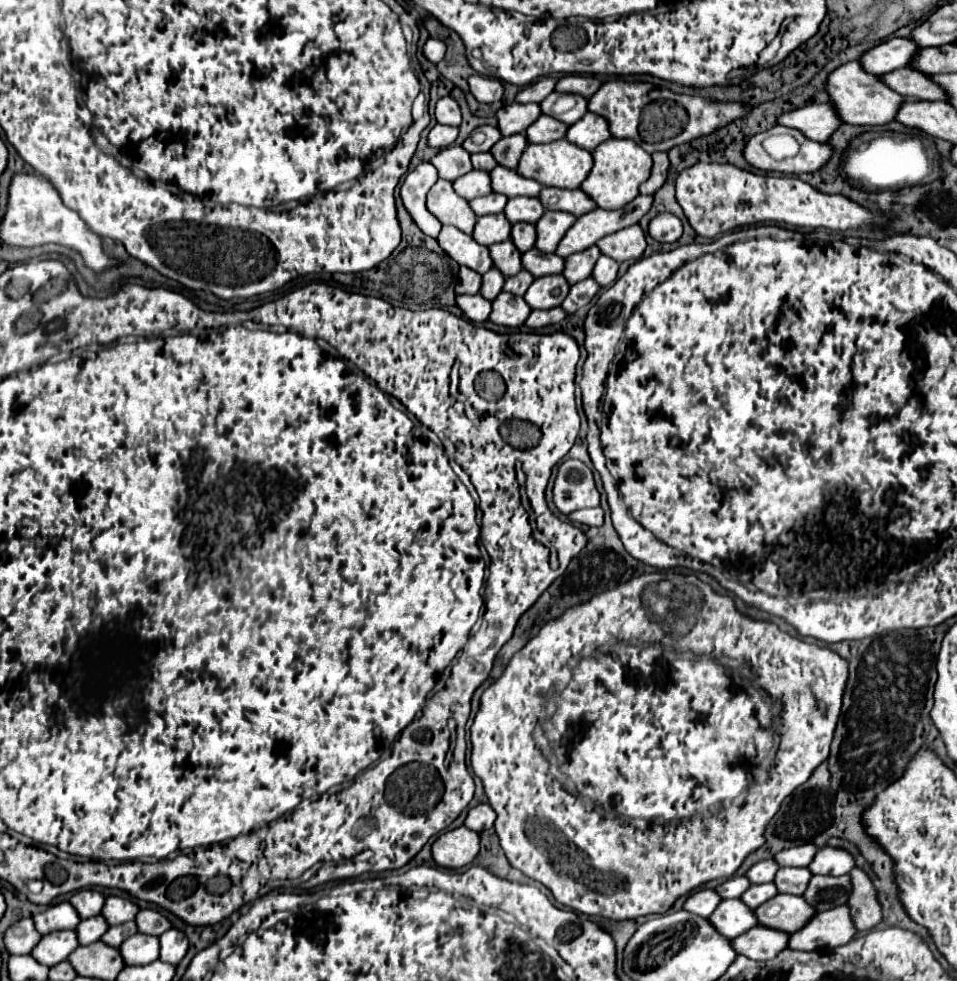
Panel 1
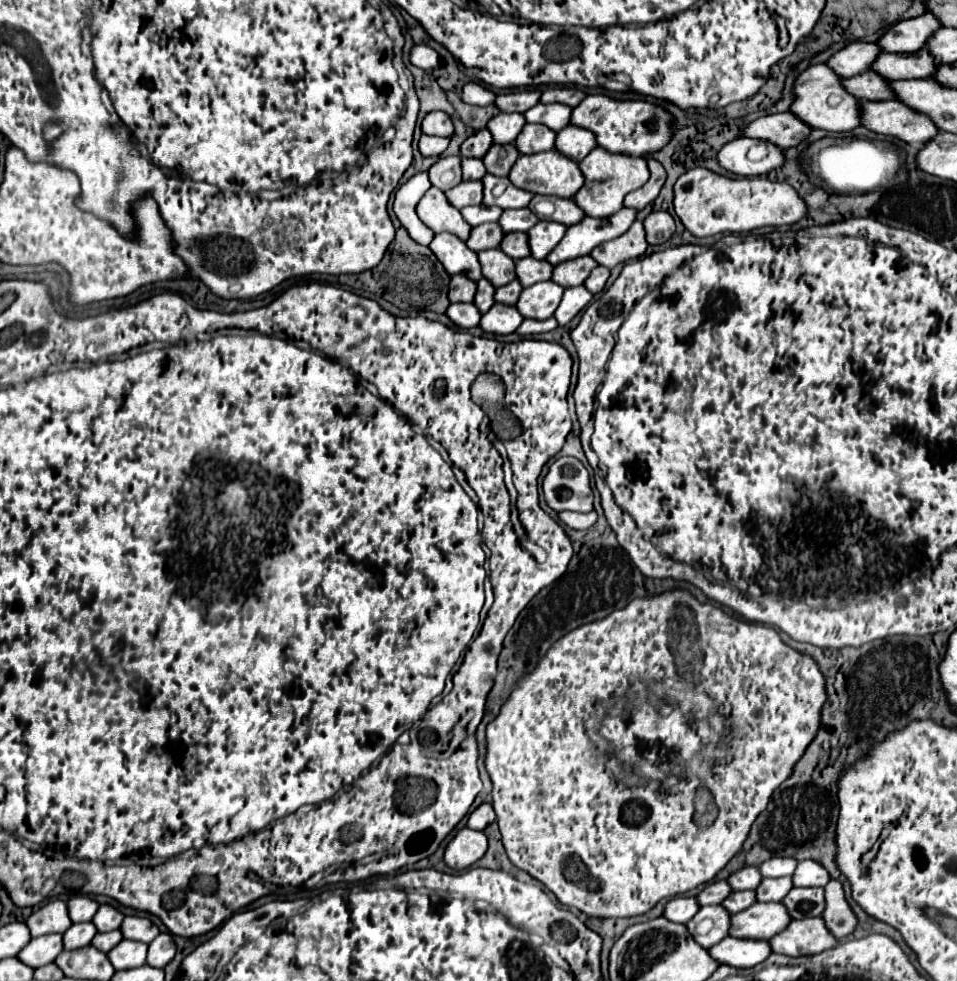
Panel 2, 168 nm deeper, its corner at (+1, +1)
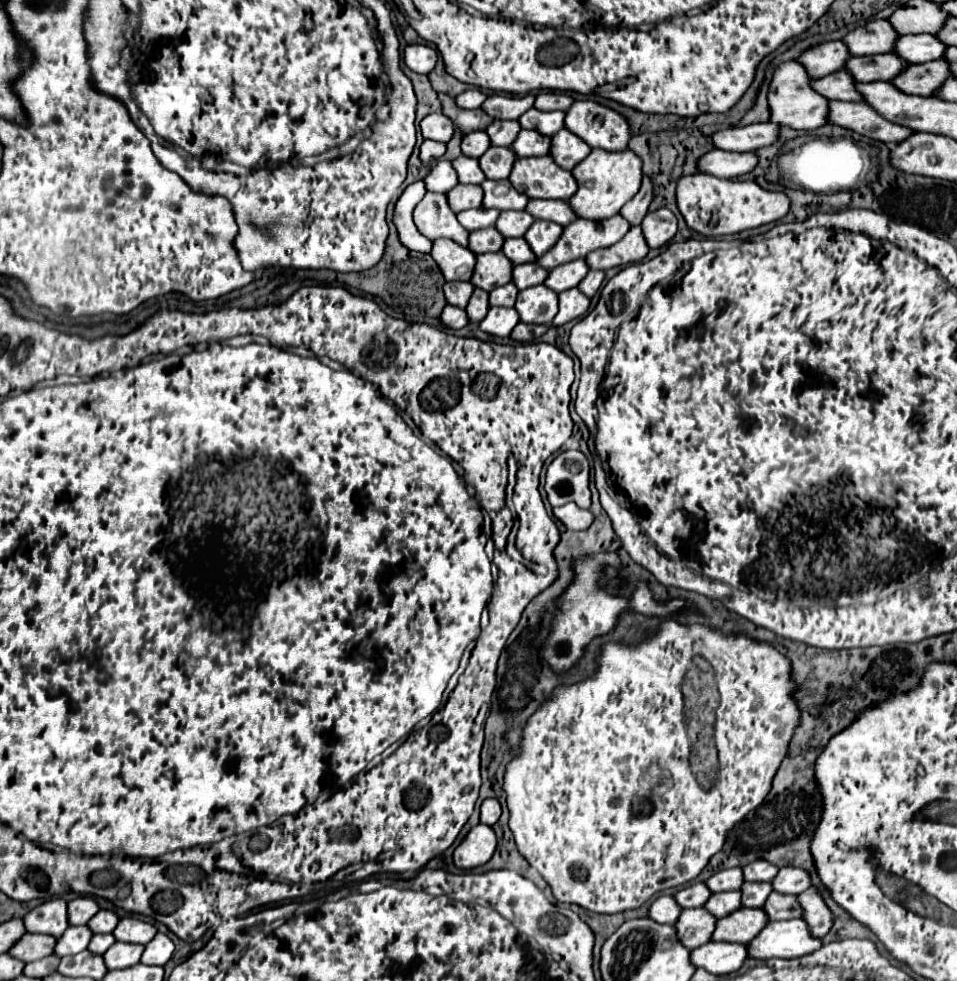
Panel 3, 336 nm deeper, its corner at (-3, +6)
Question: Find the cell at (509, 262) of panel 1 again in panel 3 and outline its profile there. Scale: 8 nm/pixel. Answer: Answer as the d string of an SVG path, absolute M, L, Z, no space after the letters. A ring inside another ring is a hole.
M499 251L499 253L479 253L475 273L471 283L485 291L491 291L499 285L505 285L513 279L513 263Z

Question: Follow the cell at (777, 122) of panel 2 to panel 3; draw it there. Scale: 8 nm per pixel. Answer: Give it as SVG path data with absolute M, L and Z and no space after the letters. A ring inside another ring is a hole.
M767 121L767 123L753 123L747 127L731 127L717 131L713 135L713 143L717 149L725 151L757 151L761 147L773 145L779 139L781 125Z

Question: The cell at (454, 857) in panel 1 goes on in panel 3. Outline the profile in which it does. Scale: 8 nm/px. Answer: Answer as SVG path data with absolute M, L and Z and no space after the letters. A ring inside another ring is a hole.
M475 825L467 837L455 847L453 861L459 869L473 869L487 863L495 851L497 839L489 825Z

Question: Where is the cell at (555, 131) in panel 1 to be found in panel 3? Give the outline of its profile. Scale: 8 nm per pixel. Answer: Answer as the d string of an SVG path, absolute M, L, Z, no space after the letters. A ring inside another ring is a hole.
M521 129L519 137L515 139L515 143L511 147L513 147L513 151L519 157L539 157L539 155L547 155L549 153L551 137L541 135L535 129Z

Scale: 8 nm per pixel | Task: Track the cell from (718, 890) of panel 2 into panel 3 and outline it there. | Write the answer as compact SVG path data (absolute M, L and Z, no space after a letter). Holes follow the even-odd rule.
M695 883L691 887L685 887L675 895L677 903L683 909L687 909L687 907L703 907L709 897L711 897L711 889L705 883Z

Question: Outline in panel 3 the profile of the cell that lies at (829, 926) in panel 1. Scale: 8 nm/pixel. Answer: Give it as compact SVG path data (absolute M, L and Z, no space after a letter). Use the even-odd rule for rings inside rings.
M789 919L789 921L771 921L759 937L755 937L747 949L755 959L791 959L807 955L819 949L821 939L813 937L805 919Z

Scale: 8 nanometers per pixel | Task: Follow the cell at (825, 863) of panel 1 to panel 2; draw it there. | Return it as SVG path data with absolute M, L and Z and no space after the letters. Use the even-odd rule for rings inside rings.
M813 860L799 862L793 872L793 886L797 886L797 888L811 888L811 886L823 888L827 882L829 882L827 870Z

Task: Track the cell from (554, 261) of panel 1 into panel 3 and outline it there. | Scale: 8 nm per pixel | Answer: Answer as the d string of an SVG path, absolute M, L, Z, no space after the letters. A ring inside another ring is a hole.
M537 261L533 263L523 263L519 267L513 269L513 281L517 283L517 289L525 289L525 287L533 287L539 285L547 279L549 271L545 267L541 267Z

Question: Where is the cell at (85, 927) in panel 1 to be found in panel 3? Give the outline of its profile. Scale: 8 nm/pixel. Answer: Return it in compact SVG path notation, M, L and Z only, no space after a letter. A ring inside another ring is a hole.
M71 925L67 927L67 931L63 933L63 937L57 941L55 945L55 955L59 957L65 957L65 955L75 955L83 949L87 949L89 941L91 941L93 933L87 925Z

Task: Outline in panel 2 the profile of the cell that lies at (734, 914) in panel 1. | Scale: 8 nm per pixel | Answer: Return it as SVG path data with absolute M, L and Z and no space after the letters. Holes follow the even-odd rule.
M715 904L699 908L693 920L687 922L687 930L699 946L709 950L729 934L729 920L731 916L727 914L727 910L721 904Z

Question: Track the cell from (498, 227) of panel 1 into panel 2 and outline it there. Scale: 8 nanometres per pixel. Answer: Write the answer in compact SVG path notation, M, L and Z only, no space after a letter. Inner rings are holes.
M497 222L495 224L481 224L481 226L475 226L471 230L467 246L473 252L481 252L481 250L499 248L501 240L503 240L503 230L501 230L501 226Z

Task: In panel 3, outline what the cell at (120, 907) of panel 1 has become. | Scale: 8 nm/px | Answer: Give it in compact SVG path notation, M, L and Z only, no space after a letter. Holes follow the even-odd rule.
M101 909L99 915L95 915L95 919L91 919L91 923L87 923L87 925L93 933L111 933L117 923L119 923L119 917L115 915L115 911Z

